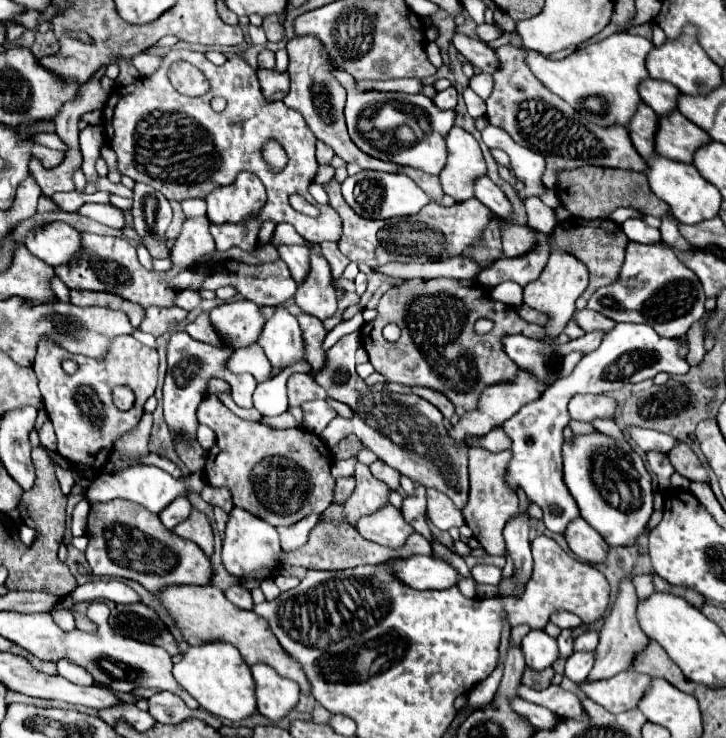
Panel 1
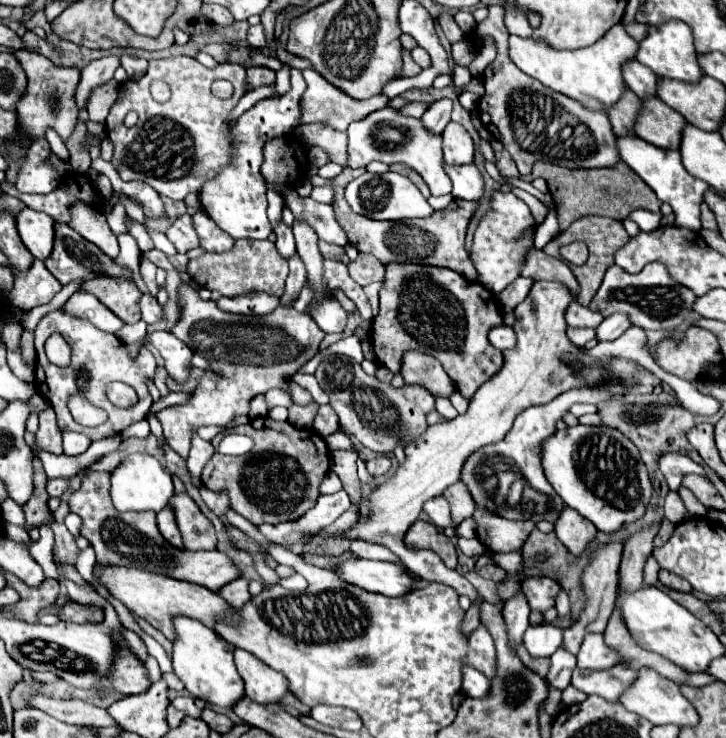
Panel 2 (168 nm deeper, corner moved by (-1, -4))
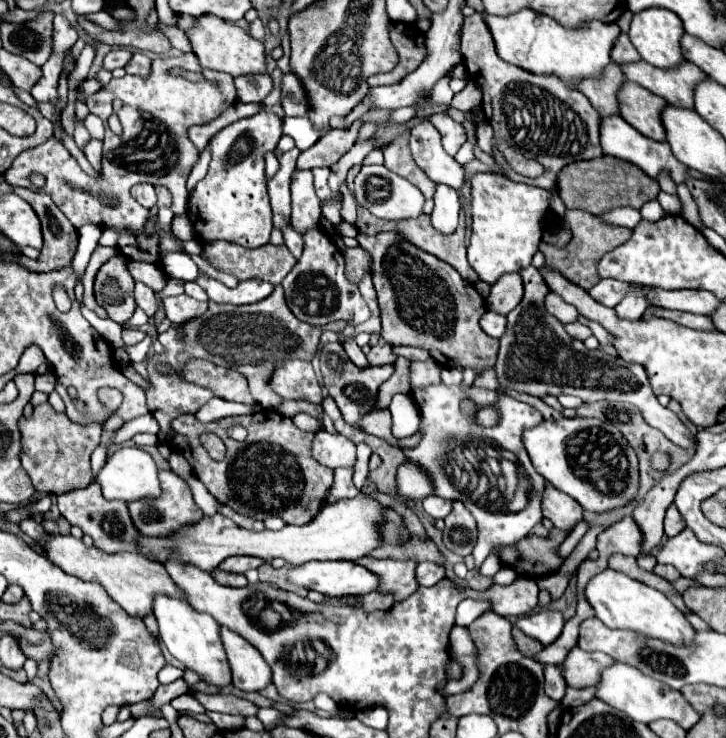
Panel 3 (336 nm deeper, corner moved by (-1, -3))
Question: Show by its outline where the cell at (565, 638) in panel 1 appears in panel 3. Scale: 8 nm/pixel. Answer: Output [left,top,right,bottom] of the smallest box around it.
[544,665,566,701]

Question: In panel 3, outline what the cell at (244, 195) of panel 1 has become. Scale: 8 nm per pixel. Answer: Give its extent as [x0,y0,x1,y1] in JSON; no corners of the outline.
[188,111,284,247]

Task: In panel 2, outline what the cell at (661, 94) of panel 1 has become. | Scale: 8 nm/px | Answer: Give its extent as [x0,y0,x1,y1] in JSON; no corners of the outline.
[622,58,658,98]

